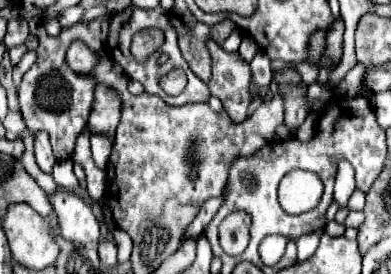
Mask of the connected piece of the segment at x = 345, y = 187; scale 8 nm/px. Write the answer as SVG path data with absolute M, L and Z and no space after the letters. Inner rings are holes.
M340 162L340 170L336 174L336 188L334 188L334 202L344 208L352 196L352 192L356 190L354 186L354 174L352 174L352 166L348 166L348 162Z

